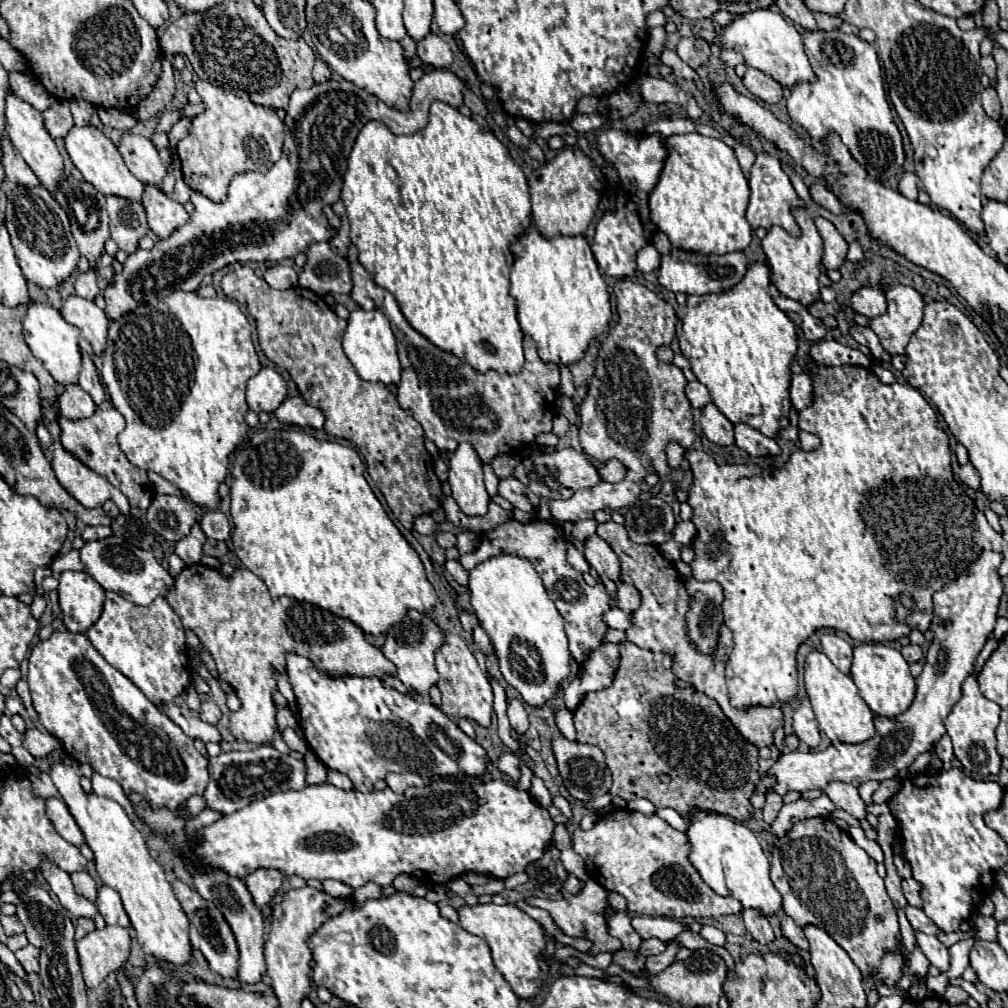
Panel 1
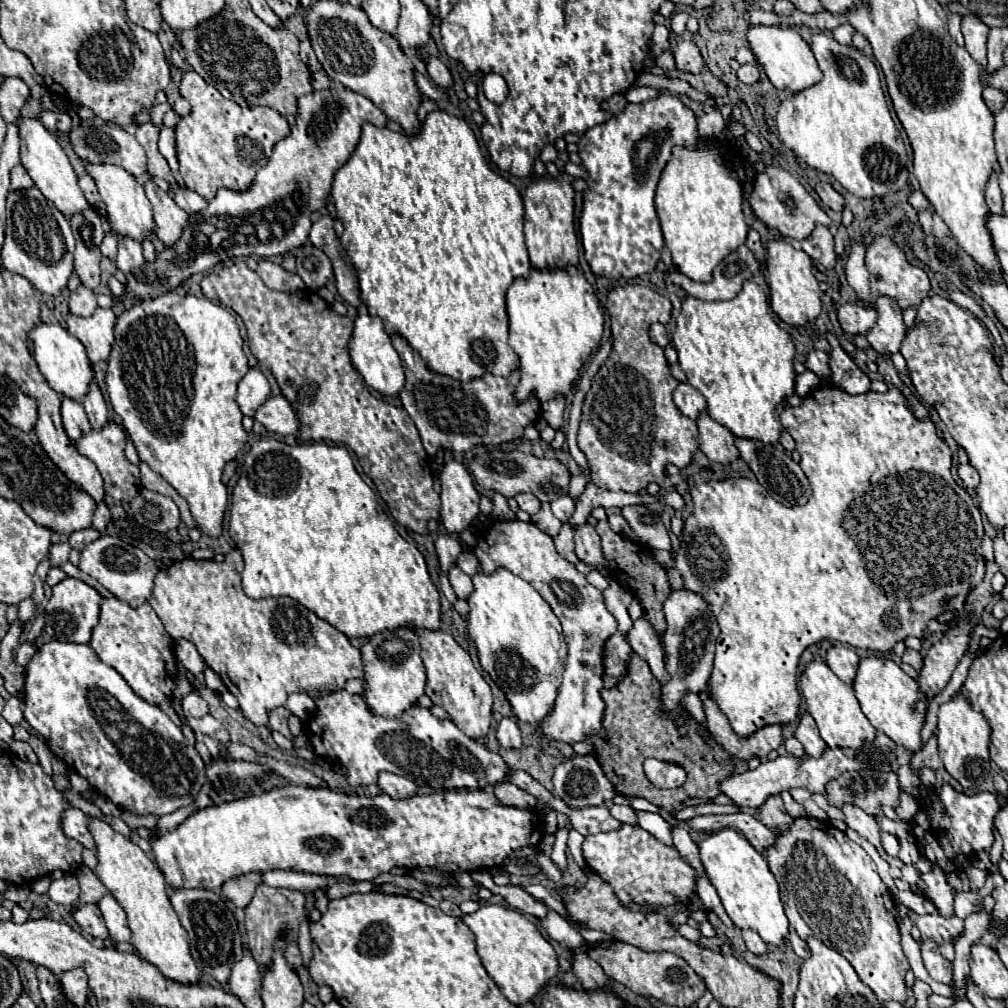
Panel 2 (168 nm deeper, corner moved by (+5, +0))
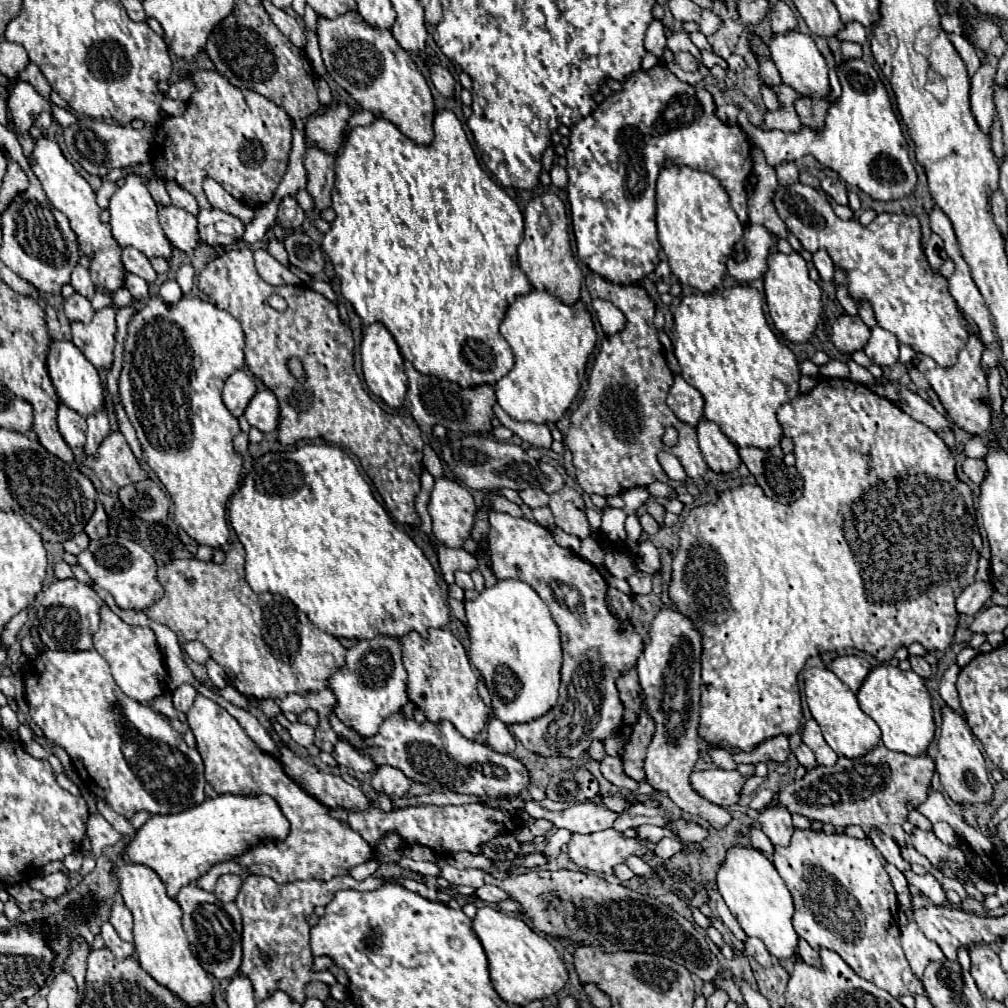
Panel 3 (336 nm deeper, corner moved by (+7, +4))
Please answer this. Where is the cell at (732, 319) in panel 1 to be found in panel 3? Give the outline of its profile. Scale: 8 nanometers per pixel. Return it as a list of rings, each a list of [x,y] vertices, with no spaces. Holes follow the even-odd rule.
[[[733,286],[713,294],[683,296],[675,310],[675,356],[685,382],[695,386],[705,398],[705,418],[715,422],[735,446],[769,450],[779,444],[783,432],[775,412],[799,394],[801,374],[795,354],[769,328],[763,314],[763,298],[757,288]]]

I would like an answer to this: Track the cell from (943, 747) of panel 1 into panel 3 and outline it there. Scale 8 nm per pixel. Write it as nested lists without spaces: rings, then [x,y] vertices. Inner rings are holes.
[[[877,746],[859,758],[839,756],[837,764],[831,768],[813,768],[803,776],[803,780],[795,780],[785,786],[779,792],[777,802],[787,806],[791,814],[803,814],[809,820],[829,820],[833,826],[843,828],[849,824],[859,824],[865,832],[869,832],[871,828],[879,828],[899,846],[905,846],[907,834],[903,832],[901,824],[907,820],[909,810],[925,802],[933,774],[935,764],[929,754],[907,756]]]

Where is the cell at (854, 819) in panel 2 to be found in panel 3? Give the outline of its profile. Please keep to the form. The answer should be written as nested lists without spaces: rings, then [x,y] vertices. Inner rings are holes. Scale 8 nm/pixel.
[[[873,828],[869,832],[869,840],[875,844],[875,848],[883,854],[883,858],[891,864],[895,864],[901,872],[909,870],[909,864],[901,858],[901,852],[899,852],[899,844],[895,844],[895,840],[891,840],[889,836],[885,836],[883,832],[879,832],[877,828]]]

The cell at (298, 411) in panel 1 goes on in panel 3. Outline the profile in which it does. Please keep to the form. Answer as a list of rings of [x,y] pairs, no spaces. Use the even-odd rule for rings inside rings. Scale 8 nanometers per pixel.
[[[261,390],[253,396],[245,410],[245,418],[251,426],[261,430],[263,434],[277,432],[279,428],[279,402],[271,390]]]

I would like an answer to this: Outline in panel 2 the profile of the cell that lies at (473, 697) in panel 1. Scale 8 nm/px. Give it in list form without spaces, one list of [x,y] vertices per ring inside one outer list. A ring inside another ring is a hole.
[[[415,630],[421,644],[421,658],[427,672],[425,694],[433,704],[447,710],[457,728],[469,738],[477,740],[489,732],[493,696],[489,684],[483,680],[481,672],[473,666],[469,654],[453,640],[451,634],[439,630]]]

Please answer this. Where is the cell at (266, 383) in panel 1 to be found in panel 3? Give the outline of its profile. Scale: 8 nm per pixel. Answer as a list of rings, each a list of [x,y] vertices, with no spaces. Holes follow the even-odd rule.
[[[237,370],[225,382],[223,402],[233,416],[241,416],[243,408],[247,408],[247,404],[251,402],[251,396],[255,396],[255,392],[257,392],[257,384],[255,384],[253,374],[249,374],[245,370]]]

